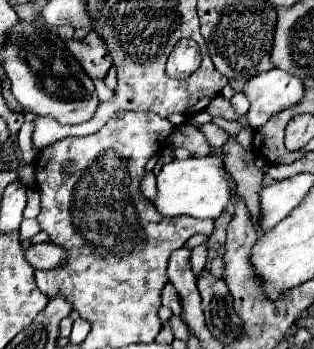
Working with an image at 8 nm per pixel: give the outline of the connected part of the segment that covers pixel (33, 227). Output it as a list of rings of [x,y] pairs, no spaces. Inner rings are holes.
[[[23,220],[23,222],[21,222],[21,228],[19,228],[21,240],[29,240],[29,238],[33,238],[39,230],[41,230],[41,228],[39,228],[37,220]]]

